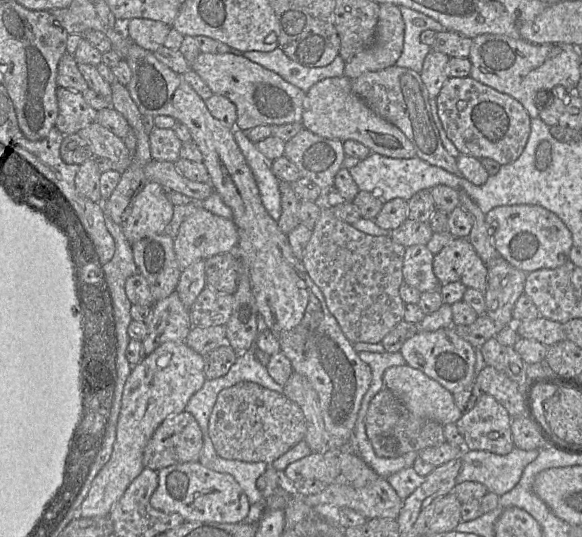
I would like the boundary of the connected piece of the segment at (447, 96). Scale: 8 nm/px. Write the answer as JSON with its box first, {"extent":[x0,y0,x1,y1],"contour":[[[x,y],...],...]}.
{"extent":[435,76,532,165],"contour":[[[467,76],[449,77],[435,101],[443,128],[461,154],[490,158],[505,165],[514,162],[523,152],[532,118],[515,98]]]}

